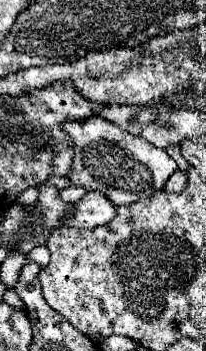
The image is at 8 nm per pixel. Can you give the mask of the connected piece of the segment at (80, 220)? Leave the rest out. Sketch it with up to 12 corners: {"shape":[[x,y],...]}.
{"shape":[[99,191],[75,203],[67,227],[91,229],[109,223],[115,205]]}

